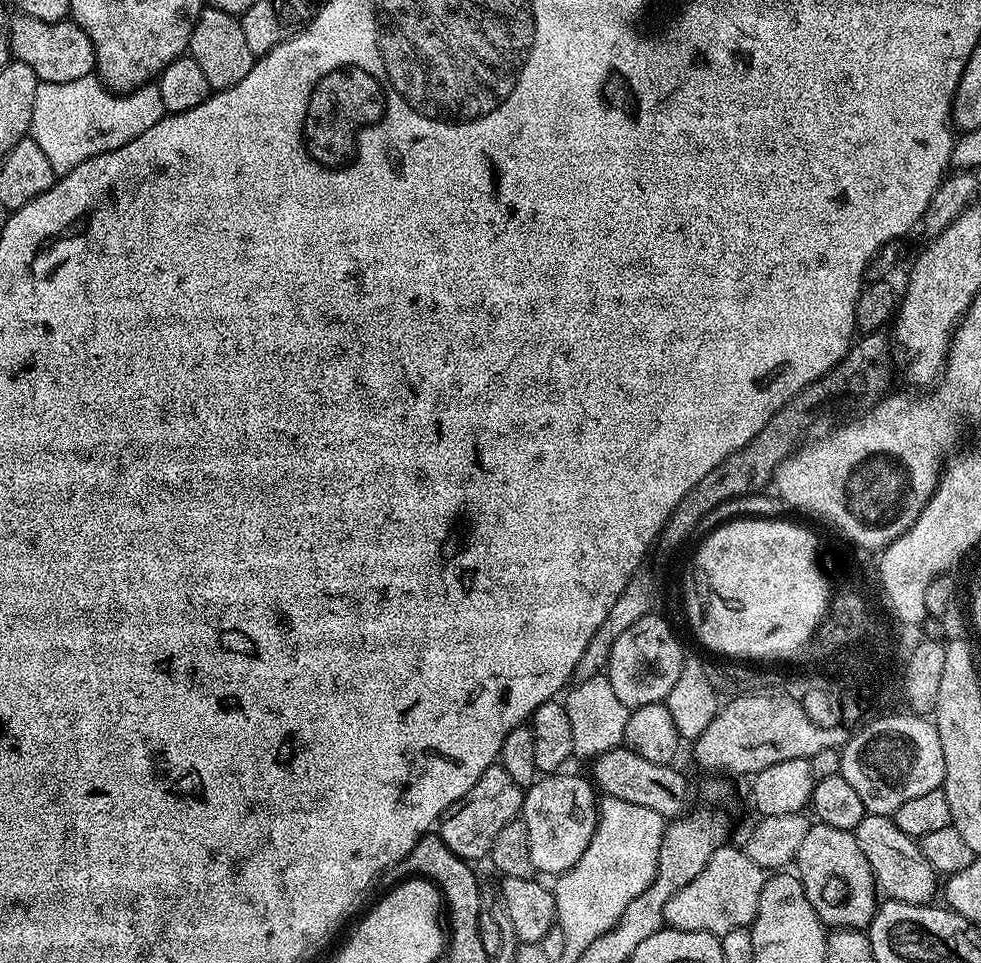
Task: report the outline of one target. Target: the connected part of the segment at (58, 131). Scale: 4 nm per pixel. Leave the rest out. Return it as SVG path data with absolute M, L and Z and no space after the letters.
M95 75L61 84L40 82L37 83L34 94L34 114L32 115L30 139L38 142L38 147L46 153L46 159L50 162L50 166L54 166L57 177L62 177L82 162L86 162L98 154L106 154L110 150L118 150L122 146L126 146L126 142L134 142L134 138L138 138L138 134L146 134L146 130L150 130L150 126L157 124L165 114L160 86L156 82L146 83L141 88L123 94L113 92Z

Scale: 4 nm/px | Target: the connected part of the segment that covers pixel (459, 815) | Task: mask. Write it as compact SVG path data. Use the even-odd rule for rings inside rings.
M499 762L489 766L486 774L482 774L482 778L478 778L478 782L474 782L474 786L470 786L470 790L466 790L466 794L462 794L462 798L458 798L458 802L449 806L440 817L438 834L442 842L466 861L477 862L483 856L485 859L491 853L494 838L498 838L502 826L521 815L525 789L522 784L520 788L520 782L517 777L506 774Z

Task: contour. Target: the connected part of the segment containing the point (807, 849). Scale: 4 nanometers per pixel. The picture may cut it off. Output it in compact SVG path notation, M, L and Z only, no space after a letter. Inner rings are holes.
M813 823L812 828L806 830L794 868L806 890L806 898L810 898L810 906L814 906L814 914L818 914L829 929L864 930L872 923L878 907L878 885L870 870L870 862L866 862L866 854L862 854L862 846L858 846L855 832Z

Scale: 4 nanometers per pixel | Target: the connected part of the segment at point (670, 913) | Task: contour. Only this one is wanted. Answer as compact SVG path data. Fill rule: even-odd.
M722 846L714 850L706 870L694 878L694 882L682 886L670 902L666 902L664 923L669 927L687 932L708 932L717 938L731 930L748 928L758 910L758 898L762 898L762 886L766 879L765 869L759 868L746 855L743 847Z

